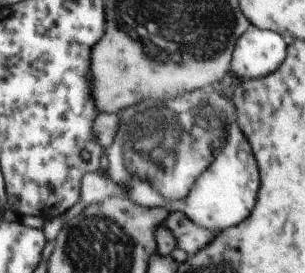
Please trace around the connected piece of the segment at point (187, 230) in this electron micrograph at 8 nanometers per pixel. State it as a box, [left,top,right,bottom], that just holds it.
[163,209,216,256]

